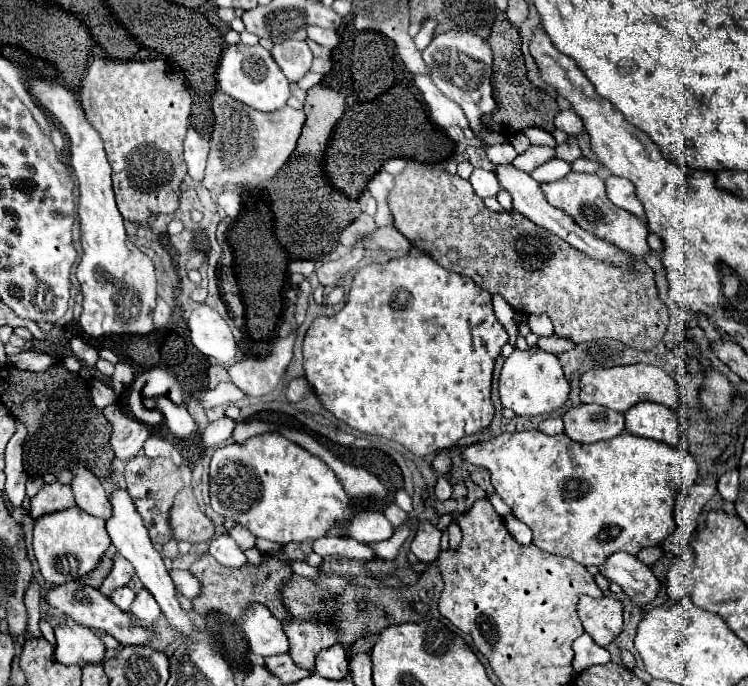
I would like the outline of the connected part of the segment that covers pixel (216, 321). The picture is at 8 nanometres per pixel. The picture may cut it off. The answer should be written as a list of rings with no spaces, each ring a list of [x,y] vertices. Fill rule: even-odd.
[[[198,305],[188,319],[190,339],[200,353],[228,365],[236,355],[236,341],[228,323],[208,305]]]

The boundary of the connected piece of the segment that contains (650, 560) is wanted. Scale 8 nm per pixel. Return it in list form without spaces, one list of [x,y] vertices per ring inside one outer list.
[[[648,547],[648,549],[640,551],[636,557],[638,557],[642,563],[646,563],[646,565],[654,565],[660,555],[662,555],[662,547]]]

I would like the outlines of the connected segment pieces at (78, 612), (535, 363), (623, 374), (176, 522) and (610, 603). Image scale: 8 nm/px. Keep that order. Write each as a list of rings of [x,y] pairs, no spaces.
[[[72,581],[72,583],[52,587],[46,593],[46,603],[50,607],[62,611],[64,615],[68,615],[70,619],[74,619],[80,625],[86,625],[90,629],[104,631],[104,633],[116,637],[122,645],[144,645],[148,641],[148,637],[150,637],[142,627],[136,625],[136,621],[134,621],[134,617],[130,613],[120,611],[110,599],[104,599],[104,595],[100,595],[98,589],[94,589],[90,585],[84,585],[80,581]]]
[[[532,347],[526,351],[514,349],[514,353],[506,359],[506,363],[502,367],[498,391],[500,391],[502,407],[512,409],[516,415],[538,417],[538,415],[554,413],[568,401],[570,381],[564,377],[562,363],[556,355],[546,353],[538,347]]]
[[[636,363],[636,365],[620,365],[612,369],[592,369],[584,373],[580,379],[580,399],[582,403],[598,403],[620,413],[628,411],[630,407],[642,401],[654,401],[670,409],[680,409],[680,387],[660,367]]]
[[[188,487],[176,493],[168,523],[172,529],[172,537],[176,541],[186,539],[190,543],[206,543],[214,535],[214,525],[198,509],[196,497]]]
[[[582,595],[578,601],[578,617],[584,631],[600,645],[608,647],[622,629],[622,605],[612,597],[592,599]]]

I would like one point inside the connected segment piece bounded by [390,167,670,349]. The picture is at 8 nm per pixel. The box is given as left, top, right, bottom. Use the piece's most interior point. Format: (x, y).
(536, 272)

